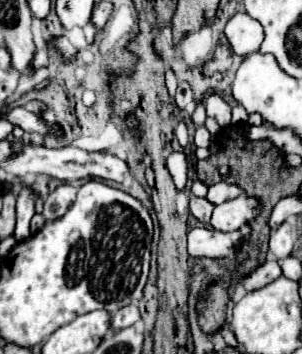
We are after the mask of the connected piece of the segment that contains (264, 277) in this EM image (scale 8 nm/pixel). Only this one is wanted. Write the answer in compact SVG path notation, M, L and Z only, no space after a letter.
M267 258L267 262L265 262L263 266L259 266L251 276L247 276L247 278L243 280L243 286L245 286L247 292L253 292L253 290L259 290L259 288L275 282L281 274L283 274L283 272L281 272L279 262L277 262L275 258L271 258L271 260Z

